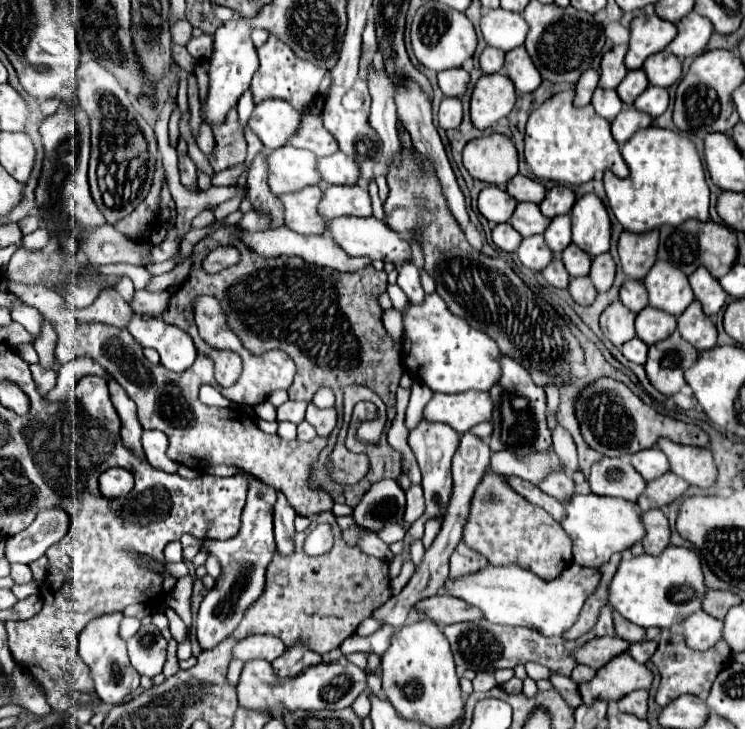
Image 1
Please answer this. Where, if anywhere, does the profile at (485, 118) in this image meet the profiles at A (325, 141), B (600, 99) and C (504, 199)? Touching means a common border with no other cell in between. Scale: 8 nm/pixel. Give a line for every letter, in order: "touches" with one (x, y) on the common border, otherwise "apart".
A: apart
B: apart
C: apart

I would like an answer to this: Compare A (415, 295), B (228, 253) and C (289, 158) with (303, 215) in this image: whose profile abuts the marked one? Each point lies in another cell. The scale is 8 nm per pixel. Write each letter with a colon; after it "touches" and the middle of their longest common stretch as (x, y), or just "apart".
A: apart
B: apart
C: touches (300, 189)

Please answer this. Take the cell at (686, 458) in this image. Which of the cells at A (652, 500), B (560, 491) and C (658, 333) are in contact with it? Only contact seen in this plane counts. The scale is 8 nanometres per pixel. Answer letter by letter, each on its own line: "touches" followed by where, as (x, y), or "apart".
A: touches (681, 478)
B: apart
C: apart

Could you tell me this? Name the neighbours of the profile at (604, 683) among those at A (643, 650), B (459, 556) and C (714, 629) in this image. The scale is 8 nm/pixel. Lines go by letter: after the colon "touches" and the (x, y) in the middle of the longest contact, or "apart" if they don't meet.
A: touches (634, 659)
B: apart
C: apart

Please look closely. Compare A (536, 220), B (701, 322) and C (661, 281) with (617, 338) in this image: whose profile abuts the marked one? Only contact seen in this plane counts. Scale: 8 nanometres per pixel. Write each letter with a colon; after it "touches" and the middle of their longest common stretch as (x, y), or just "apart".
A: apart
B: apart
C: apart

